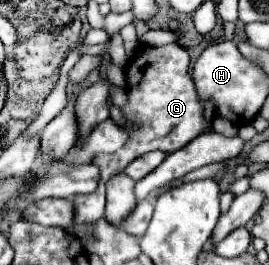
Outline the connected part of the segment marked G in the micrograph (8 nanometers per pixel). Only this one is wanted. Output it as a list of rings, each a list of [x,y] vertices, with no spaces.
[[[140,46],[136,58],[128,64],[128,102],[122,108],[126,118],[140,124],[140,130],[128,130],[128,142],[122,150],[94,158],[94,164],[102,172],[100,186],[106,184],[112,176],[124,172],[126,164],[138,156],[152,150],[162,150],[166,154],[176,152],[208,128],[208,122],[202,118],[202,104],[188,70],[190,56],[182,46]]]

